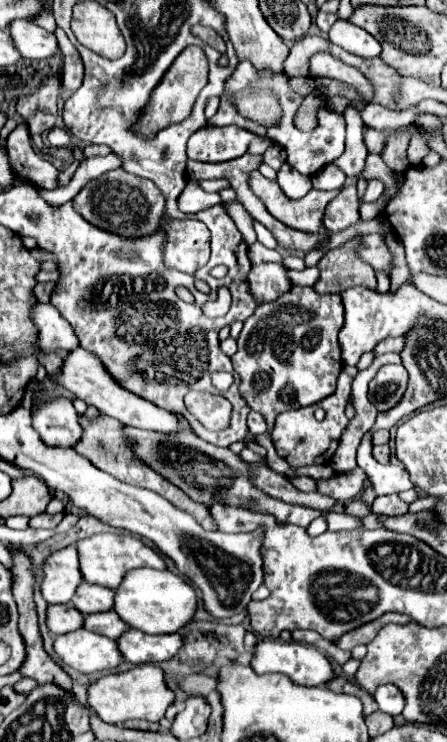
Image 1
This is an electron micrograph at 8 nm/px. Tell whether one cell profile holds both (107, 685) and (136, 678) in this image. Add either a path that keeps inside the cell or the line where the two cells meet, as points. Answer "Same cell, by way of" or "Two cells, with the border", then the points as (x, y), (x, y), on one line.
Same cell, by way of (124, 681)

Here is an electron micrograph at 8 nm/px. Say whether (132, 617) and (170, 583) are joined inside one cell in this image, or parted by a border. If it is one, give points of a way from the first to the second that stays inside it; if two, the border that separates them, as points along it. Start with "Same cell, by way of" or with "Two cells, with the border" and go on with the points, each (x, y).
Same cell, by way of (156, 595)

